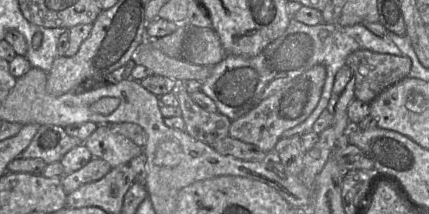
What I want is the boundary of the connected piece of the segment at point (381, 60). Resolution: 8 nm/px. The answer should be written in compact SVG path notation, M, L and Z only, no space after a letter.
M357 50L346 59L355 77L355 98L370 104L382 91L408 77L409 57Z

